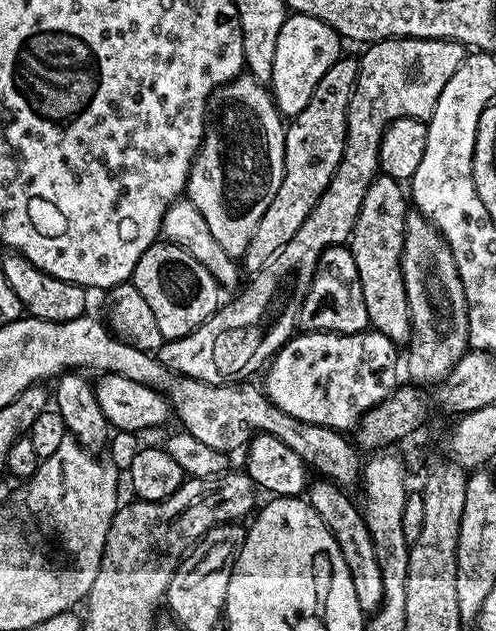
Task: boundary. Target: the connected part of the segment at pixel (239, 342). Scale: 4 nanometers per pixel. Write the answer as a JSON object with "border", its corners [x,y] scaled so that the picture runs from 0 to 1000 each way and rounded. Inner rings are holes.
{"border":[[[782,59],[776,65],[752,67],[740,78],[746,79],[738,86],[728,86],[722,130],[714,135],[714,147],[706,154],[706,168],[698,184],[698,225],[690,250],[653,309],[637,322],[621,347],[613,347],[605,366],[597,366],[597,372],[589,372],[585,384],[506,437],[512,441],[506,442],[504,453],[466,483],[450,482],[409,515],[369,526],[359,531],[367,534],[355,536],[353,540],[335,537],[329,542],[315,564],[323,577],[343,585],[343,590],[423,610],[494,605],[510,599],[510,591],[544,564],[546,571],[569,548],[595,532],[603,520],[601,496],[609,491],[613,474],[633,445],[645,404],[671,388],[698,388],[704,384],[706,371],[714,366],[714,350],[722,345],[726,334],[726,322],[734,322],[738,298],[746,295],[746,288],[756,281],[764,279],[762,241],[774,208],[792,192],[808,185],[865,189],[887,157],[887,144],[895,144],[903,125],[911,125],[911,119],[944,87],[931,67],[905,62]]]}

